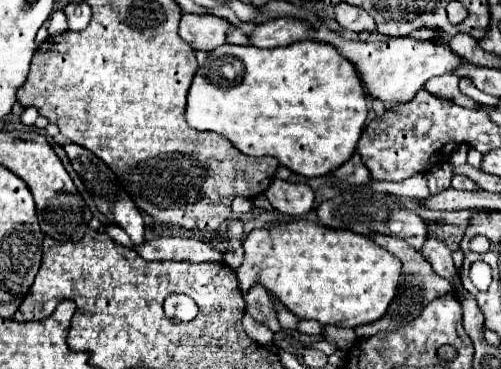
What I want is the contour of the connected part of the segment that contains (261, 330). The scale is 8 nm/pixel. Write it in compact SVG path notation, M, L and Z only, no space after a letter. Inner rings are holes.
M244 315L244 319L242 319L242 325L244 325L244 331L246 331L246 335L252 339L252 341L256 341L256 343L260 343L260 345L266 345L266 343L272 343L274 341L274 333L266 327L266 325L262 325L262 323L258 323L256 319L252 319L252 315Z

